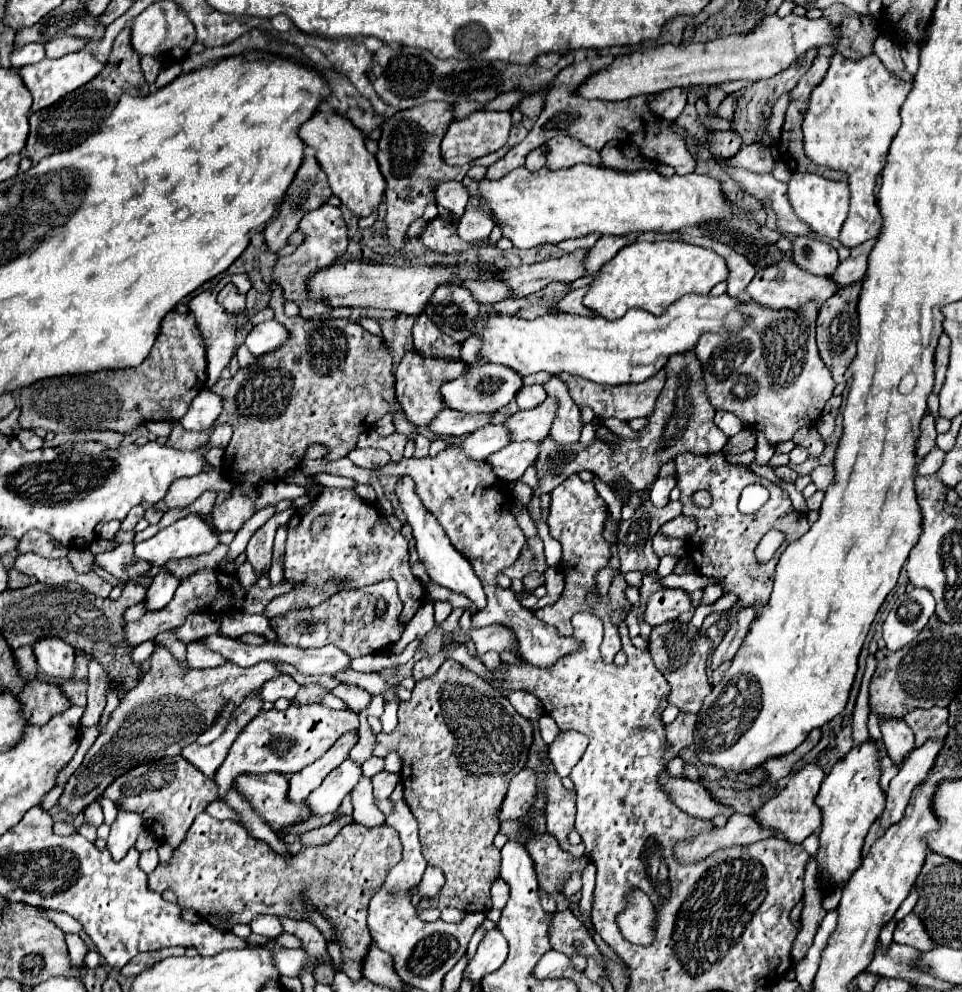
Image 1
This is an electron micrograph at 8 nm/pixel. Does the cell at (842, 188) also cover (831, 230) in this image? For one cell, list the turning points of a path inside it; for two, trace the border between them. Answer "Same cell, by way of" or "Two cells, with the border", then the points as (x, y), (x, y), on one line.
Same cell, by way of (828, 205)

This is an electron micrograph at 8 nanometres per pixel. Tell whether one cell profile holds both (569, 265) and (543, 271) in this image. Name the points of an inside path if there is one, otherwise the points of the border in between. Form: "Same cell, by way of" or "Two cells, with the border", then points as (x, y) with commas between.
Same cell, by way of (557, 272)

